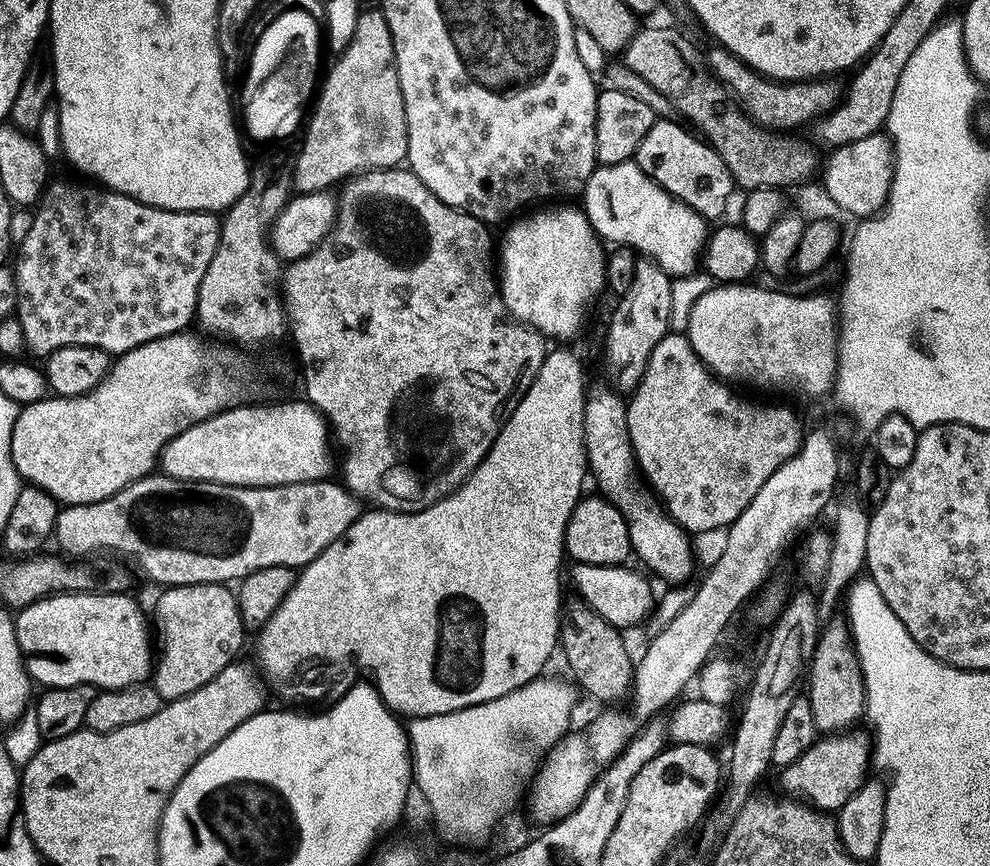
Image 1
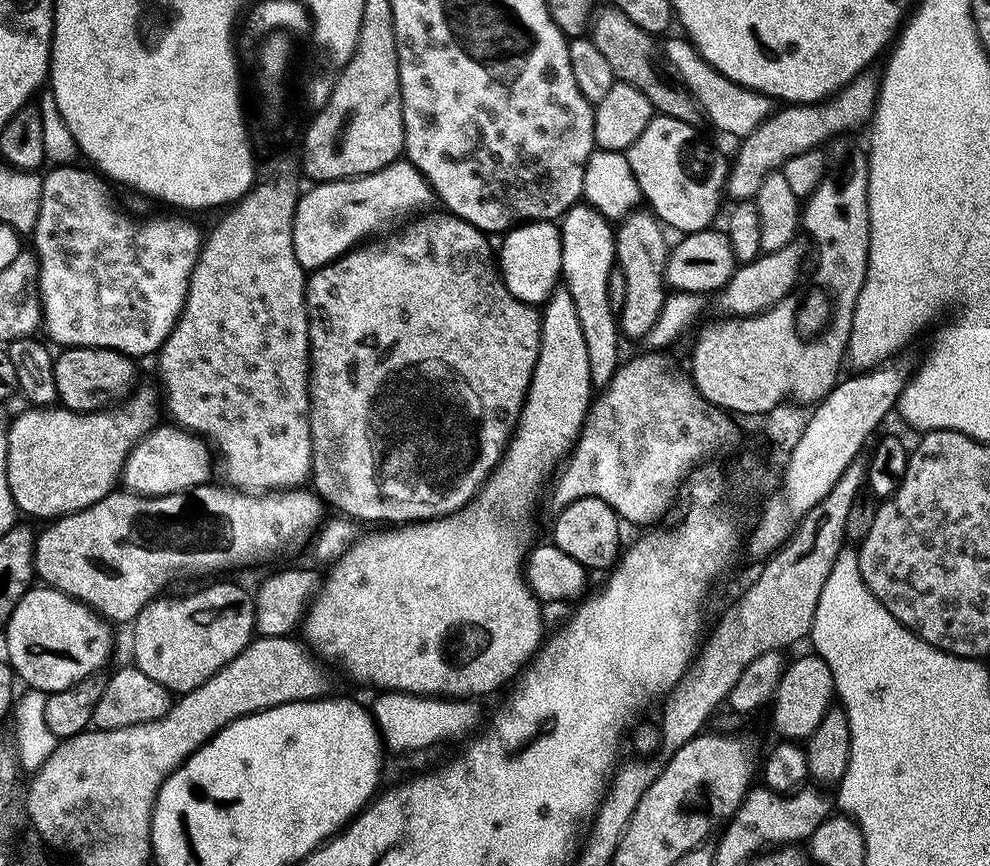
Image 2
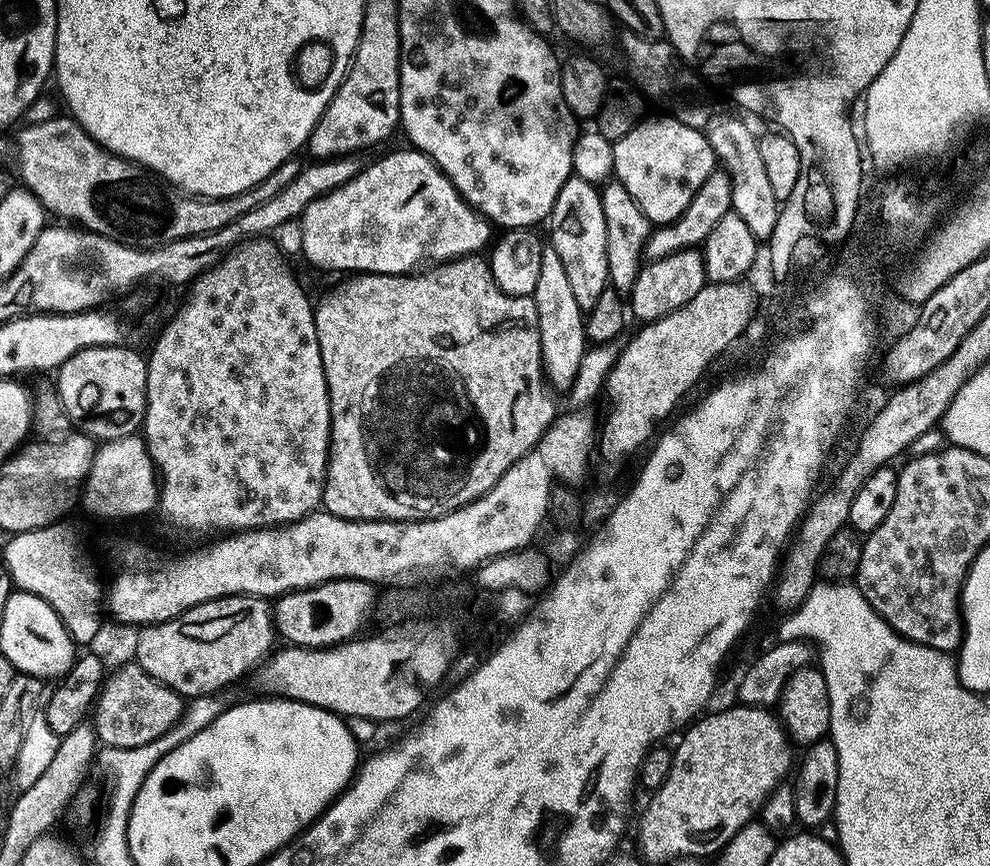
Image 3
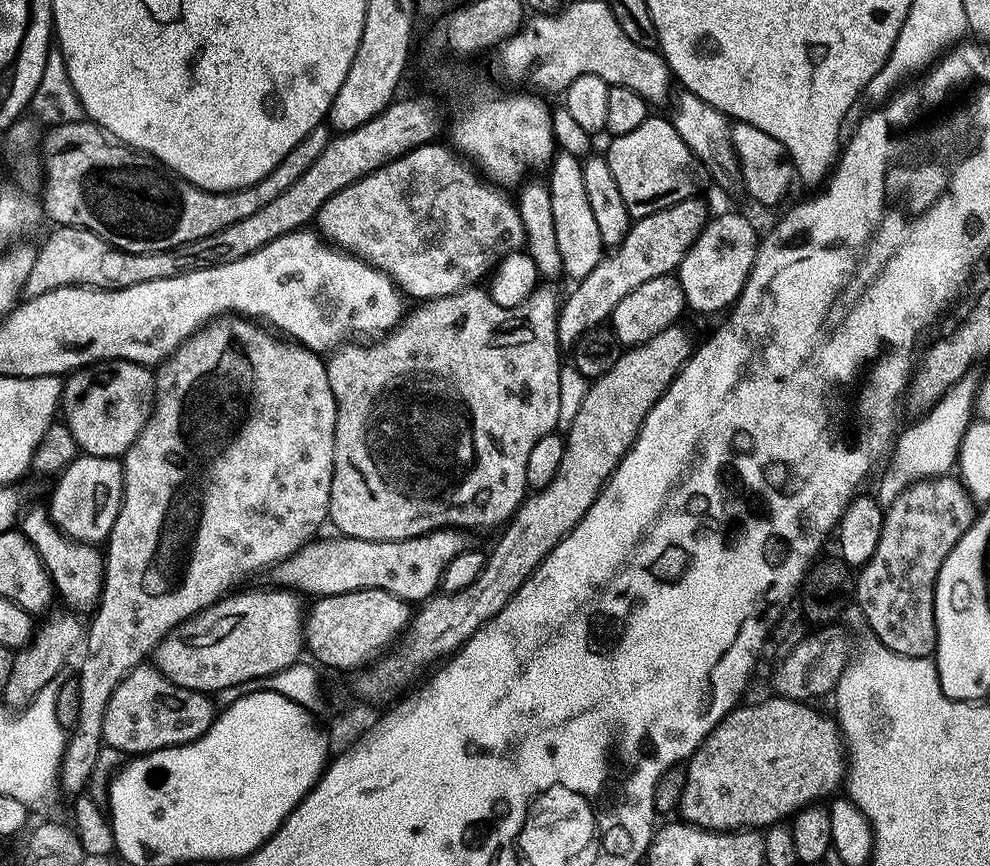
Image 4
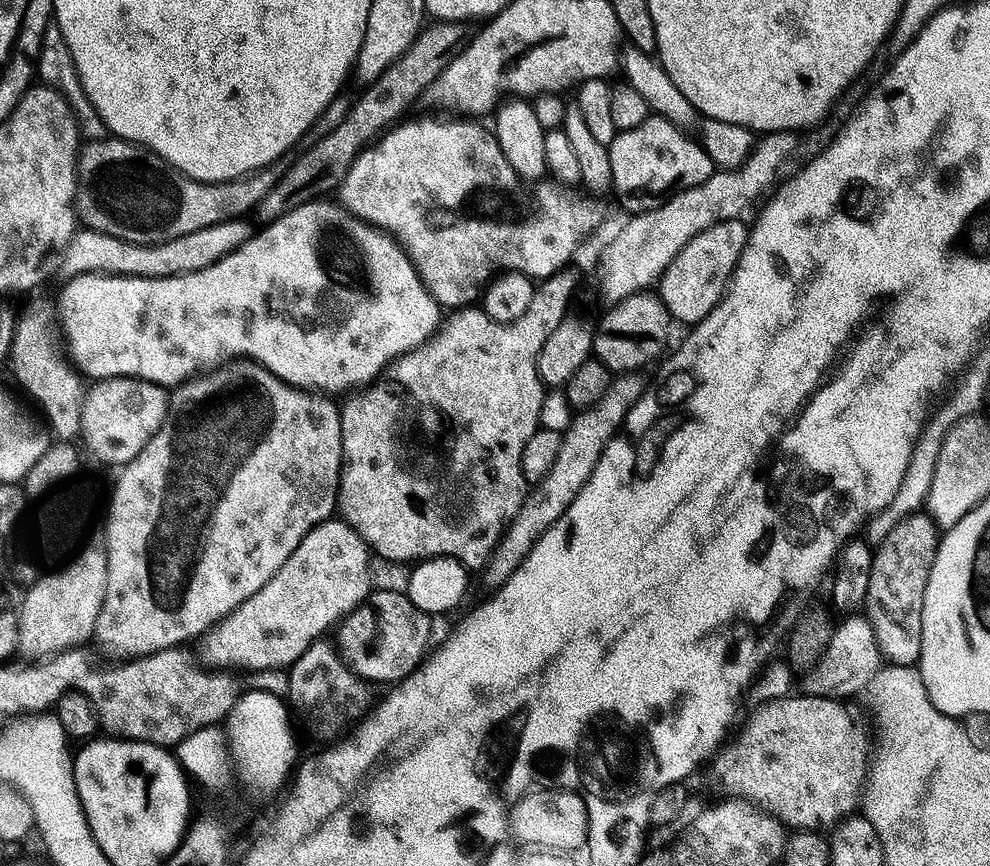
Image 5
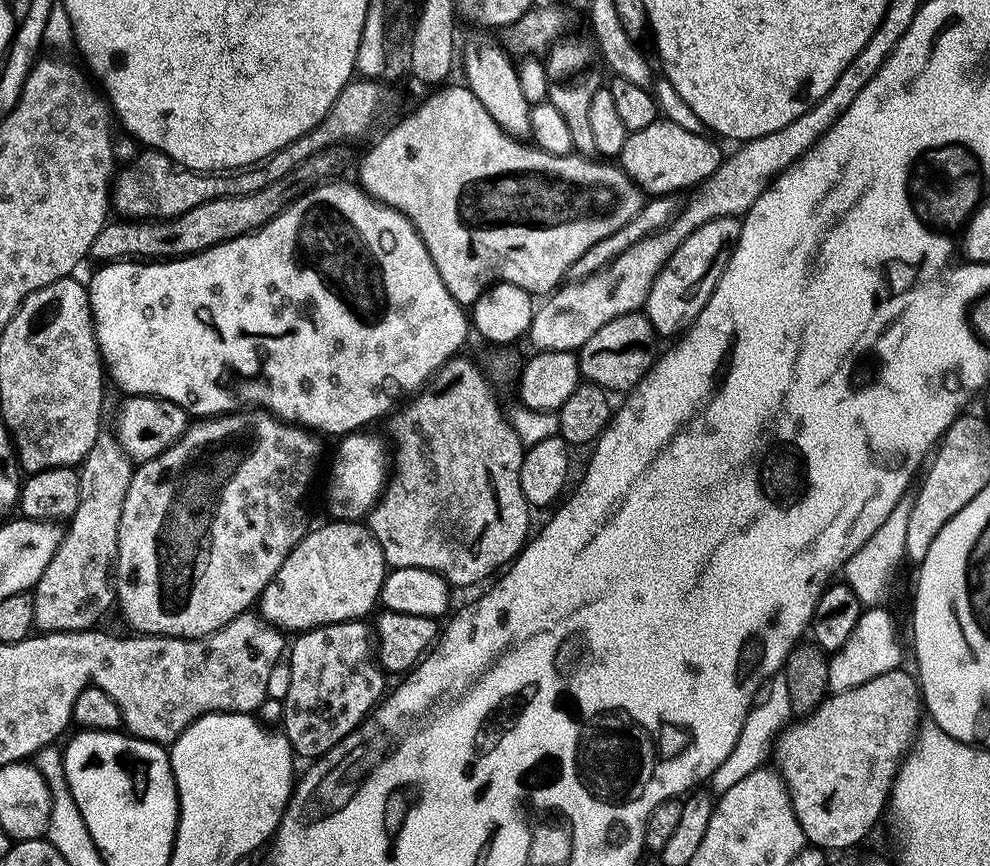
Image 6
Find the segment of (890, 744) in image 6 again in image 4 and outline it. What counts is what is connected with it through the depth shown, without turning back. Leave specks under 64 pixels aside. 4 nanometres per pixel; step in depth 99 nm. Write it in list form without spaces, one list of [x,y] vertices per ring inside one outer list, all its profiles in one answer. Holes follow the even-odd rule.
[[[775,694],[769,695],[769,700],[760,700],[757,704],[741,703],[739,706],[727,712],[721,720],[716,723],[715,728],[709,732],[695,752],[688,757],[686,767],[682,775],[685,778],[684,789],[680,795],[678,812],[687,823],[693,824],[698,828],[705,828],[708,832],[734,832],[737,830],[764,830],[769,825],[787,821],[796,815],[802,808],[815,805],[823,796],[831,797],[836,787],[843,785],[846,780],[846,745],[841,737],[841,732],[837,727],[837,721],[831,715],[823,716],[818,709],[812,708],[811,703],[802,700],[787,700],[784,696]]]

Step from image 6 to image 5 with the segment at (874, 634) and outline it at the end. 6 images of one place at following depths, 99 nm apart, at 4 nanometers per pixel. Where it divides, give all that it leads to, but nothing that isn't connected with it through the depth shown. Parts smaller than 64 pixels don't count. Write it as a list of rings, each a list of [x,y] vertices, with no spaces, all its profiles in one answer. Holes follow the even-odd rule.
[[[848,614],[844,621],[835,625],[830,646],[826,646],[826,654],[822,654],[819,662],[809,672],[803,673],[803,691],[809,696],[847,701],[855,692],[863,693],[868,683],[876,677],[882,667],[882,657],[878,650],[878,642],[874,638],[874,630],[867,616]]]

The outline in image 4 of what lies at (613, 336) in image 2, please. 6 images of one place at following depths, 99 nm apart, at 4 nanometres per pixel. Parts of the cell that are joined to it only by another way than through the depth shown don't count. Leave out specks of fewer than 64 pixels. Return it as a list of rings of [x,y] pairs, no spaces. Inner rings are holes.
[[[563,150],[557,151],[547,172],[550,210],[554,210],[554,238],[558,238],[558,254],[562,254],[562,272],[565,277],[568,275],[572,282],[577,282],[586,278],[604,257],[606,246],[602,242],[602,234],[598,234],[594,210],[590,210],[590,202],[586,199],[581,157]]]

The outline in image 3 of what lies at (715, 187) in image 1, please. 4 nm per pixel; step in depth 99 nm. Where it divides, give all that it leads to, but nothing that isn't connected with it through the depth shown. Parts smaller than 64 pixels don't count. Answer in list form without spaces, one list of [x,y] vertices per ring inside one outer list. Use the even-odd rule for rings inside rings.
[[[672,114],[651,116],[614,141],[612,171],[615,179],[630,190],[630,198],[638,202],[642,214],[659,226],[674,223],[682,216],[699,188],[717,171],[718,161],[701,129],[686,126]]]

